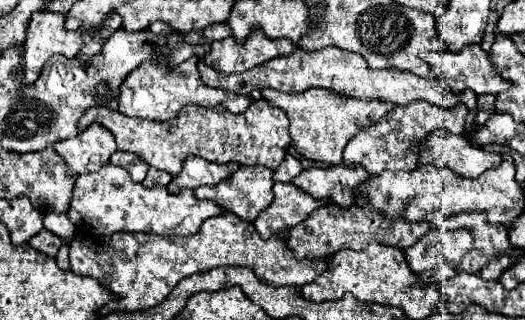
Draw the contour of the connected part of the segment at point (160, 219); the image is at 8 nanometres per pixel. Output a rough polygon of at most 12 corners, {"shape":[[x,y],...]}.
{"shape":[[112,163],[76,179],[80,233],[188,237],[222,209]]}

